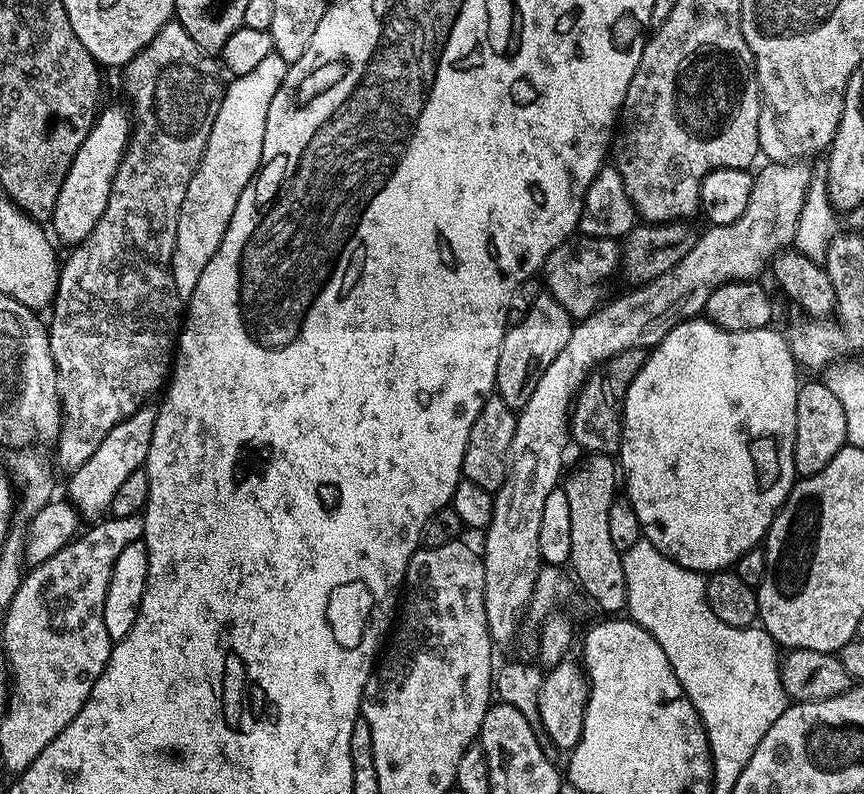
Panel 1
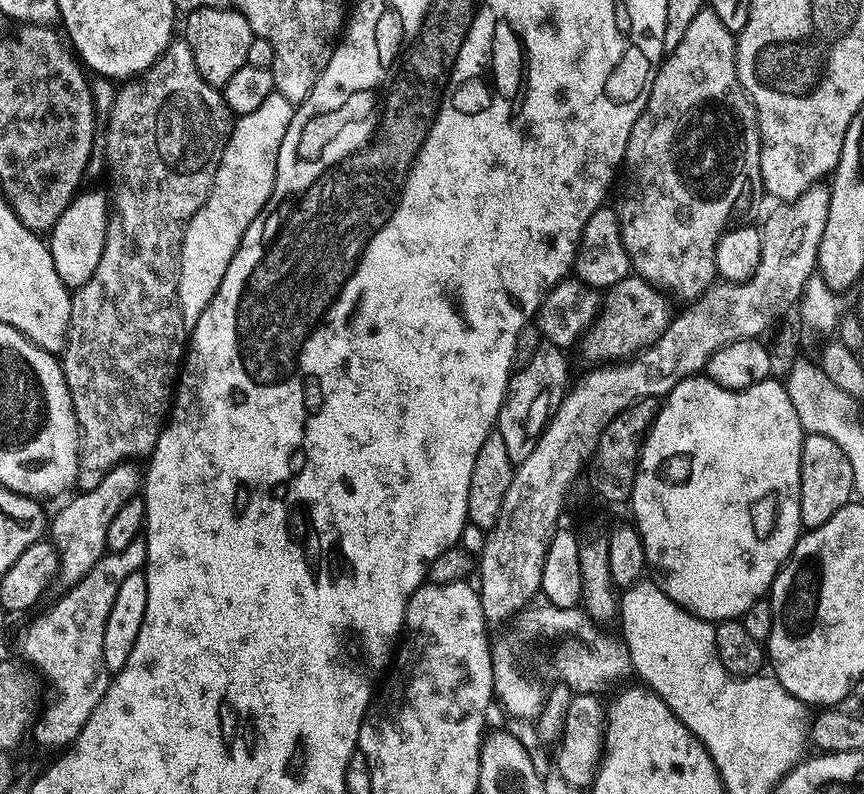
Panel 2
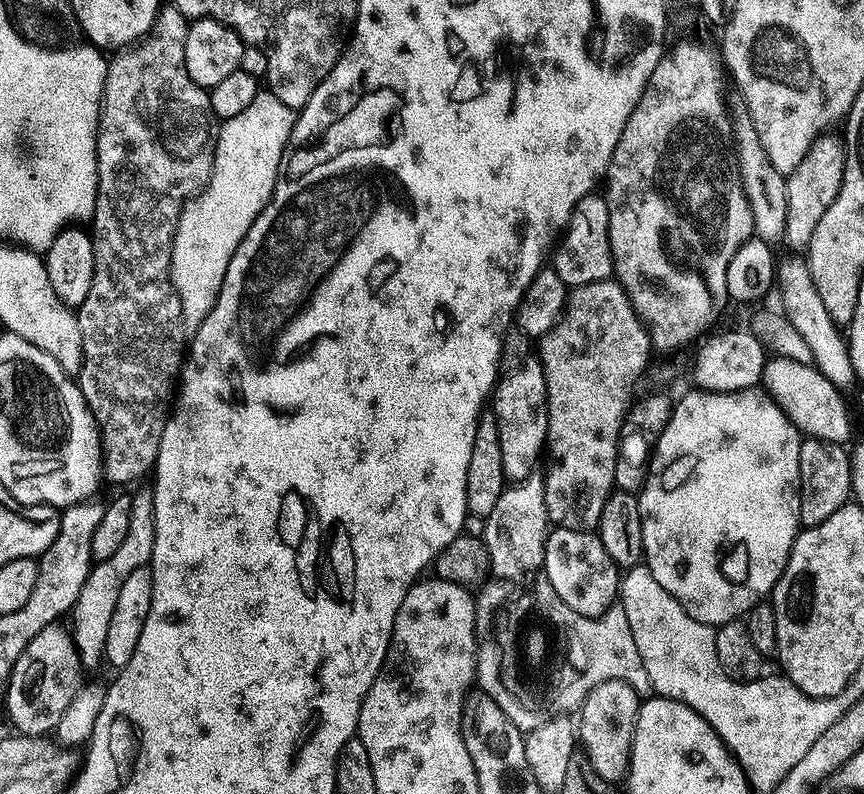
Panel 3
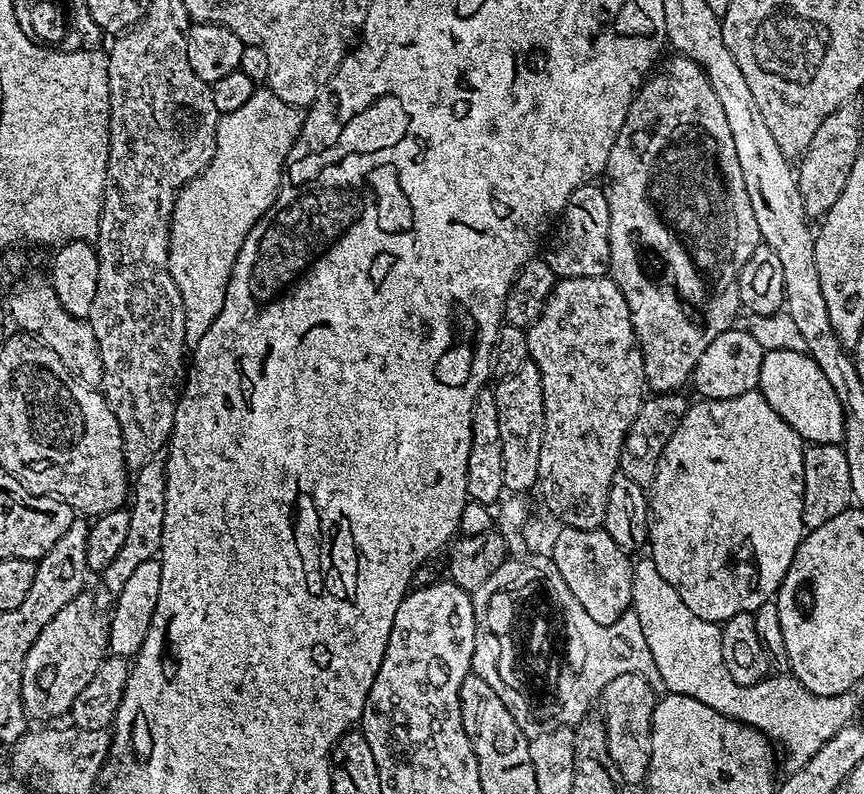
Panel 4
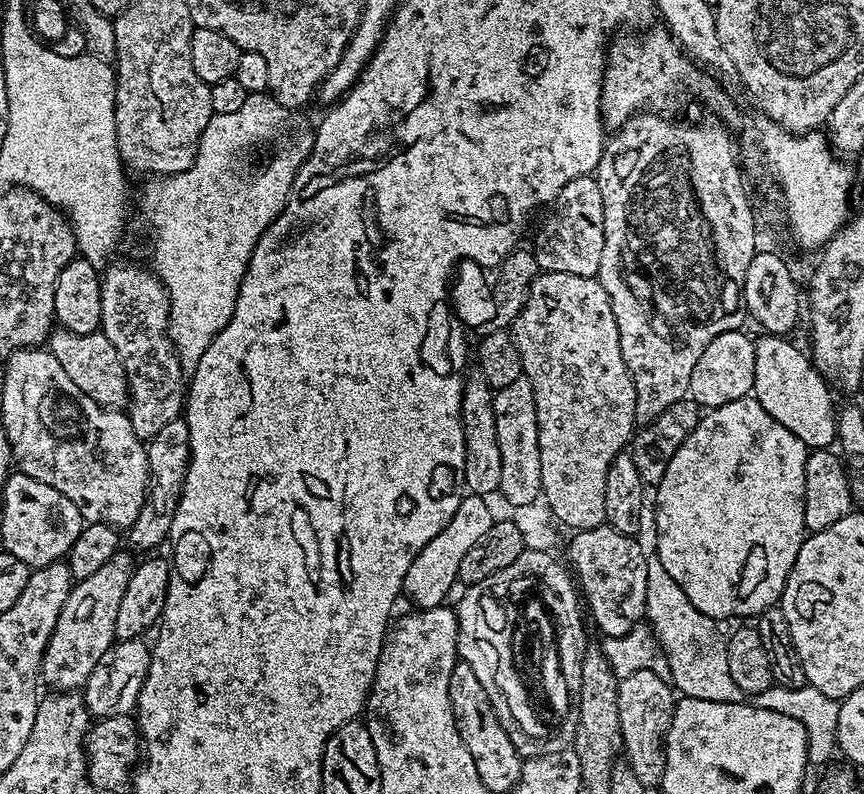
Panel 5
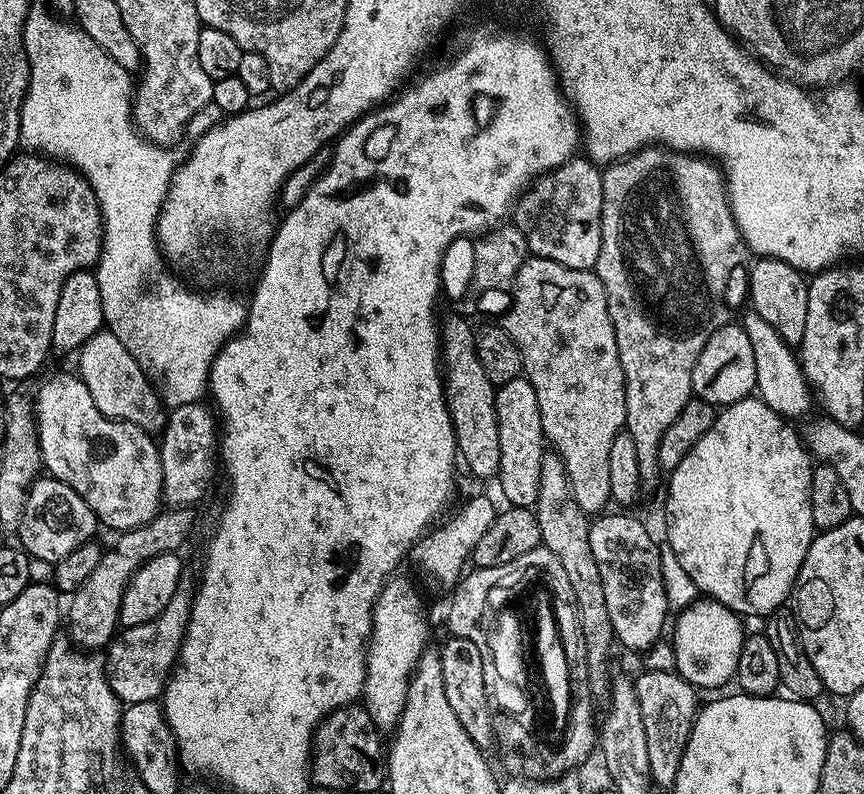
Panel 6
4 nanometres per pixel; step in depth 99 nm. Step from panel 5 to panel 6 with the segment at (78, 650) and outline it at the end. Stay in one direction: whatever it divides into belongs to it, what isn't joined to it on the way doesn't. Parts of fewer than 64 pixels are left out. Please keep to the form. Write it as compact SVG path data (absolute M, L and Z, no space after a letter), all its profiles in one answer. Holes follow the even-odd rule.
M165 507L156 513L150 522L128 532L119 533L112 545L104 548L102 558L98 562L94 574L82 582L77 592L71 593L72 600L66 604L66 628L71 643L80 650L100 650L117 635L120 624L120 603L126 586L132 576L150 558L158 554L179 553L180 547L188 540L192 532L192 516L188 508Z

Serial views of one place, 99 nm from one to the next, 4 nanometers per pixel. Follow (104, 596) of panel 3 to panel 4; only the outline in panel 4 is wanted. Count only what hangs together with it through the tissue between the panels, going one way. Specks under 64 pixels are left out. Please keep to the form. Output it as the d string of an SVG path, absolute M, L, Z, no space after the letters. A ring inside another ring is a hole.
M160 458L147 462L135 473L134 483L130 488L130 535L122 545L122 551L114 557L110 566L106 566L102 574L104 588L109 594L120 592L124 583L130 579L130 573L142 566L142 562L159 557L162 546L162 518L166 518L167 481L166 464Z

